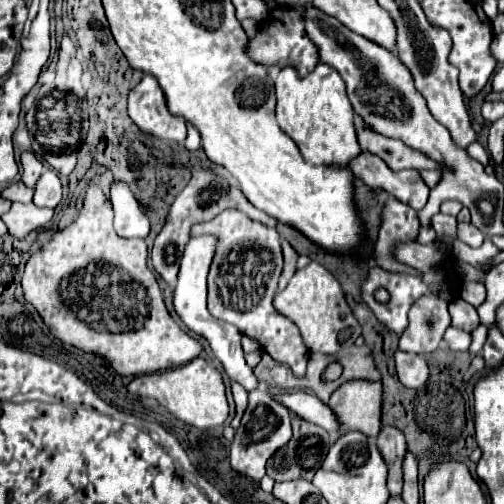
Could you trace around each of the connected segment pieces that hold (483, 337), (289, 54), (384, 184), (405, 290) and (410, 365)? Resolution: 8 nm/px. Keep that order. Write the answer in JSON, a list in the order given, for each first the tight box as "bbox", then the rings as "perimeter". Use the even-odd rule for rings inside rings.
[{"bbox":[469,325,487,355],"perimeter":[[[479,325],[471,335],[473,335],[473,343],[471,343],[471,349],[469,351],[473,355],[477,355],[483,349],[483,343],[487,341],[487,327],[485,325]]]},{"bbox":[249,7,319,75],"perimeter":[[[279,7],[269,13],[269,17],[263,21],[257,35],[249,41],[249,55],[251,59],[255,59],[257,63],[265,67],[281,69],[285,65],[293,65],[301,75],[307,75],[309,71],[313,71],[319,61],[317,47],[309,41],[305,27],[303,27],[303,19],[299,17],[299,11],[293,11],[287,7]]]},{"bbox":[349,151,429,211],"perimeter":[[[361,151],[355,159],[351,159],[349,169],[355,173],[357,179],[365,181],[369,187],[381,187],[383,191],[391,193],[415,211],[421,211],[427,203],[429,187],[423,183],[415,169],[395,173],[387,167],[387,163],[381,157],[369,151]]]},{"bbox":[361,265,427,335],"perimeter":[[[374,265],[369,269],[369,277],[361,287],[363,301],[373,309],[375,317],[391,331],[401,335],[407,327],[407,313],[411,305],[427,293],[427,285],[405,273],[389,273],[385,269]],[[375,289],[389,291],[389,303],[379,303],[373,293]]]},{"bbox":[395,351,429,389],"perimeter":[[[397,351],[395,353],[395,367],[397,367],[399,381],[409,389],[417,389],[417,387],[425,385],[425,381],[429,379],[427,361],[421,355]]]}]

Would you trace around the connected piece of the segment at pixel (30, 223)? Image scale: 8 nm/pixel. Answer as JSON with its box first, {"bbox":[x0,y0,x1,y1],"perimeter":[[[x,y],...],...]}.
{"bbox":[1,203,53,239],"perimeter":[[[13,203],[11,209],[1,219],[15,239],[23,239],[29,231],[47,227],[51,217],[53,217],[53,209],[37,207],[35,203],[27,203],[27,205]]]}

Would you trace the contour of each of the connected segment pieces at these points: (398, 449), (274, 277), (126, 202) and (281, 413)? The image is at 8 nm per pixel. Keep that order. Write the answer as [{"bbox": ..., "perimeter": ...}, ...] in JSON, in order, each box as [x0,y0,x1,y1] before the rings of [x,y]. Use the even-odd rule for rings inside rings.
[{"bbox":[377,427,407,497],"perimeter":[[[383,427],[377,437],[377,447],[389,467],[387,487],[393,497],[401,497],[403,489],[403,453],[407,451],[405,437],[395,427]]]},{"bbox":[191,209,309,377],"perimeter":[[[225,209],[215,219],[207,223],[195,223],[191,227],[191,235],[205,233],[219,237],[219,251],[215,253],[209,271],[207,309],[211,311],[211,315],[219,321],[233,323],[243,335],[257,339],[265,353],[269,353],[275,361],[287,365],[295,377],[303,377],[309,359],[309,349],[303,343],[297,325],[291,319],[285,319],[285,315],[281,315],[273,307],[275,289],[283,271],[279,233],[271,227],[265,227],[263,223],[247,219],[247,215],[237,209]]]},{"bbox":[111,181,151,239],"perimeter":[[[113,181],[111,185],[111,203],[115,211],[115,231],[121,237],[141,237],[145,239],[151,231],[149,217],[141,211],[139,201],[125,183]]]},{"bbox":[229,381,291,481],"perimeter":[[[259,381],[259,387],[249,393],[249,407],[241,419],[241,427],[235,431],[235,439],[229,449],[230,465],[255,481],[265,475],[265,465],[269,457],[291,439],[291,413],[281,403],[269,397],[269,387],[265,381]]]}]

